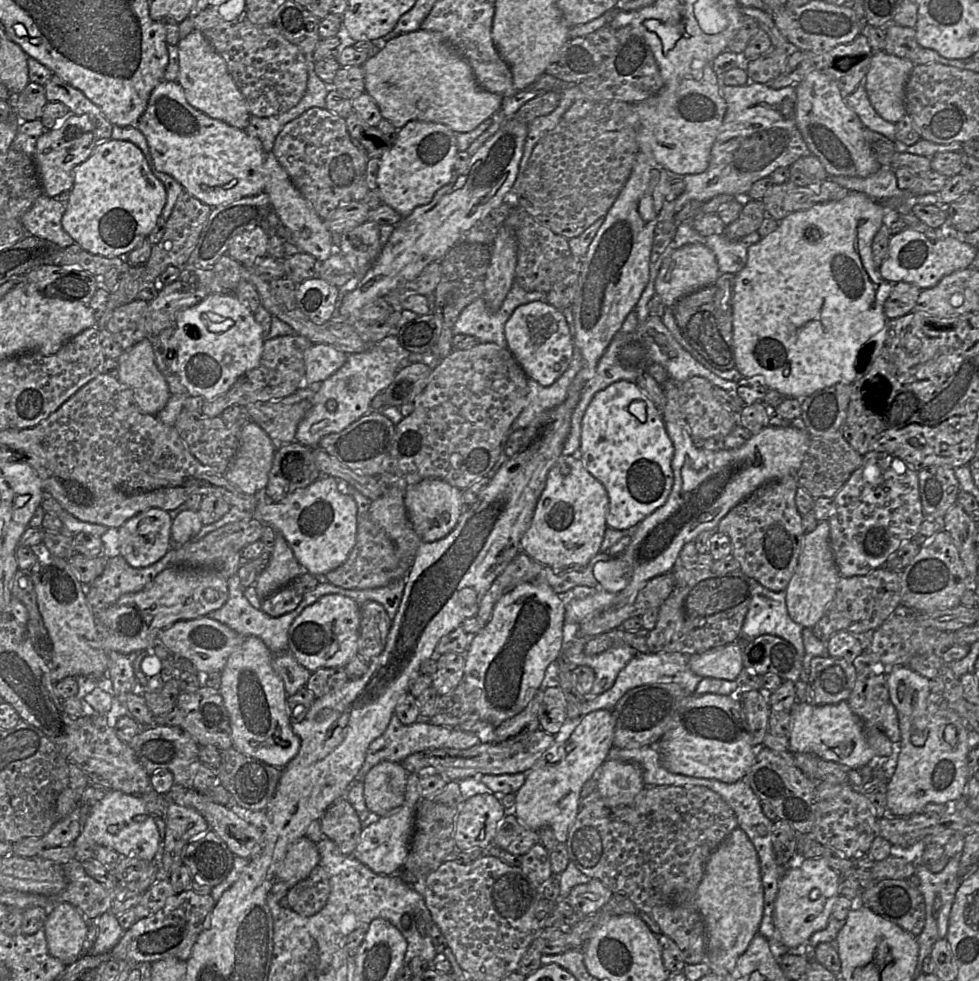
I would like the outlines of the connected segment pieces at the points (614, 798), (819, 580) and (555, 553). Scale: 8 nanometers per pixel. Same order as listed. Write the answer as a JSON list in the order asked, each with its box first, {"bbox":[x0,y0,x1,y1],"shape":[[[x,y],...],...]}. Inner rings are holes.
[{"bbox":[596,759,645,806],"shape":[[[606,759],[596,771],[596,775],[597,790],[600,797],[608,799],[612,806],[630,804],[635,796],[645,787],[642,768],[634,762]]]},{"bbox":[785,521,840,628],"shape":[[[819,521],[812,532],[804,534],[797,567],[785,589],[790,618],[804,628],[812,628],[833,600],[840,577],[830,546],[830,523]]]},{"bbox":[520,455,609,569],"shape":[[[561,455],[550,468],[530,523],[520,540],[521,550],[537,562],[553,569],[585,566],[598,552],[607,528],[609,498],[604,486],[583,466],[580,458]]]}]

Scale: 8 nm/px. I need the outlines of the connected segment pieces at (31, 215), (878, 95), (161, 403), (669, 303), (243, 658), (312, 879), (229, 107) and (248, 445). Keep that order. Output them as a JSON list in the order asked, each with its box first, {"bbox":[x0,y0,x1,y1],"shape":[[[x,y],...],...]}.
[{"bbox":[20,193,75,249],"shape":[[[43,193],[21,216],[20,220],[28,235],[52,242],[64,249],[75,244],[61,224],[65,209],[64,203]]]},{"bbox":[864,51,914,124],"shape":[[[884,51],[873,53],[864,85],[872,106],[884,120],[896,124],[906,114],[905,86],[914,66],[910,60]]]},{"bbox":[117,338,169,416],"shape":[[[145,338],[117,359],[117,379],[127,386],[139,409],[156,416],[167,404],[169,386],[156,366],[152,344]]]},{"bbox":[655,245,720,307],"shape":[[[684,245],[663,262],[655,280],[655,294],[666,307],[673,307],[681,298],[712,285],[720,275],[716,257],[707,246]]]},{"bbox":[219,636,301,768],"shape":[[[255,636],[242,637],[221,671],[219,693],[229,714],[232,747],[242,754],[261,760],[271,766],[284,768],[297,755],[301,741],[292,730],[286,705],[288,696],[282,679],[272,668],[272,658],[273,653],[260,638]]]},{"bbox":[289,865,329,916],"shape":[[[318,865],[307,878],[289,889],[289,908],[301,916],[312,916],[326,905],[329,894],[328,874]]]},{"bbox":[177,29,251,130],"shape":[[[197,29],[180,39],[177,47],[179,52],[177,82],[183,87],[188,103],[211,118],[244,130],[249,124],[251,113],[223,57]]]},{"bbox":[224,422,275,495],"shape":[[[250,422],[241,428],[240,447],[224,478],[243,493],[255,495],[267,485],[275,450],[267,433]]]}]

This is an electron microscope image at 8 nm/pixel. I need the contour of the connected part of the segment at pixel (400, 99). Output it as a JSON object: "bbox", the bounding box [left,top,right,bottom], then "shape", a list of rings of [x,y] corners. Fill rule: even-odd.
{"bbox":[363,29,504,133],"shape":[[[417,29],[387,41],[377,55],[363,64],[363,68],[365,93],[376,102],[382,117],[396,129],[401,129],[409,121],[418,120],[444,124],[456,133],[467,133],[492,118],[500,110],[504,99],[483,89],[468,62],[436,31]]]}

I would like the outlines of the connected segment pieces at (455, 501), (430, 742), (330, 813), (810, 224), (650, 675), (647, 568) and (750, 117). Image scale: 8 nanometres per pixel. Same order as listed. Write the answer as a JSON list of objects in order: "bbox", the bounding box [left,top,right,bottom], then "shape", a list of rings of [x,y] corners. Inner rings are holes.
[{"bbox":[405,479,465,542],"shape":[[[424,479],[405,489],[408,518],[422,542],[440,540],[455,528],[465,509],[462,491],[440,479]]]},{"bbox":[354,714,481,781],"shape":[[[393,714],[383,734],[369,744],[363,765],[354,780],[363,781],[368,771],[381,761],[402,762],[407,756],[426,749],[453,748],[462,750],[481,742],[473,732],[463,731],[458,727],[433,725],[428,719],[420,718],[411,725],[404,725]]]},{"bbox":[321,798,364,855],"shape":[[[339,798],[322,815],[321,831],[345,855],[353,855],[364,827],[352,805]]]},{"bbox":[732,191,893,399],"shape":[[[852,191],[838,201],[818,203],[808,210],[796,211],[782,219],[778,227],[759,242],[748,248],[747,262],[736,275],[734,296],[732,301],[733,346],[735,353],[735,368],[745,378],[761,375],[765,379],[765,386],[772,388],[787,398],[804,399],[814,392],[832,386],[836,383],[852,384],[866,364],[863,361],[863,347],[868,340],[887,327],[888,318],[884,313],[884,303],[890,296],[893,284],[884,280],[874,265],[872,257],[872,241],[878,230],[884,224],[884,217],[889,208],[869,196]],[[815,230],[817,239],[807,238],[807,232]]]},{"bbox":[580,652,703,717],"shape":[[[673,652],[673,653],[637,653],[627,665],[621,669],[613,686],[607,691],[589,697],[581,708],[580,717],[600,709],[611,711],[619,699],[629,690],[654,683],[676,683],[679,684],[689,694],[694,694],[698,683],[703,677],[695,674],[689,667],[690,655]]]},{"bbox":[564,380,810,647],"shape":[[[668,380],[661,384],[665,395],[665,406],[661,409],[666,431],[673,443],[674,454],[671,462],[673,471],[673,485],[671,491],[662,506],[657,508],[638,525],[631,536],[631,541],[627,548],[616,556],[611,556],[616,561],[617,569],[625,571],[626,586],[619,592],[609,592],[604,589],[596,589],[588,586],[577,586],[568,591],[564,596],[564,647],[567,642],[567,634],[570,630],[577,630],[578,624],[584,619],[608,610],[620,603],[627,603],[632,594],[637,594],[638,590],[650,579],[672,571],[678,562],[678,556],[682,547],[689,542],[694,542],[695,538],[703,531],[713,530],[720,520],[737,504],[754,492],[762,484],[777,480],[787,475],[794,475],[800,468],[804,456],[809,448],[810,435],[800,425],[787,427],[766,426],[760,432],[752,434],[742,446],[736,449],[722,449],[719,451],[709,451],[696,448],[693,444],[692,435],[684,419],[679,404],[678,382]]]},{"bbox":[659,50,809,221],"shape":[[[725,50],[712,62],[719,79],[721,96],[726,102],[726,113],[711,149],[709,166],[700,174],[682,177],[685,191],[673,201],[664,203],[659,221],[673,221],[675,215],[692,200],[707,202],[720,194],[747,194],[760,179],[770,177],[779,167],[789,167],[809,151],[795,120],[796,86],[773,89],[766,84],[749,82],[743,86],[722,84],[725,72],[743,65],[741,55]]]}]

